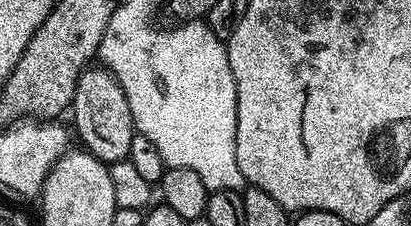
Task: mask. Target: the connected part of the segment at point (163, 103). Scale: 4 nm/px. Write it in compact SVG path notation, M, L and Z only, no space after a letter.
M194 19L178 23L172 36L161 36L161 42L153 44L153 48L171 48L165 60L137 60L137 68L129 68L129 84L123 86L123 80L117 80L133 115L134 129L155 142L155 150L159 150L168 167L195 170L212 191L226 188L241 192L246 182L235 158L237 95L226 41L217 37L208 23Z

